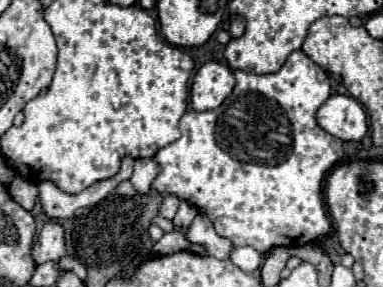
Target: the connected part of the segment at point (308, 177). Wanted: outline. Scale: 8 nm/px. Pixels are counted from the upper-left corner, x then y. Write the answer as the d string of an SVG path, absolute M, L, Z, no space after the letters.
M302 49L292 51L286 59L286 63L282 65L280 71L276 73L268 73L268 75L256 75L256 73L244 73L244 71L234 71L236 77L236 89L232 91L232 95L216 109L216 111L194 111L190 109L188 113L184 113L184 117L180 119L180 139L176 139L172 145L160 149L156 153L156 163L162 167L162 171L158 173L158 177L154 179L154 189L160 193L170 193L176 195L188 203L192 203L202 215L206 215L212 223L218 235L230 239L236 247L242 245L250 245L254 247L258 253L266 253L270 251L274 245L286 245L286 247L294 247L294 245L306 245L312 241L322 239L324 235L330 233L330 217L326 215L326 201L324 201L324 179L326 175L334 169L334 165L340 161L340 157L344 157L344 151L340 151L342 141L338 137L332 137L330 133L326 133L324 129L320 129L320 125L316 123L316 109L320 109L320 105L330 97L332 89L330 89L330 79L326 75L326 71L316 65Z

